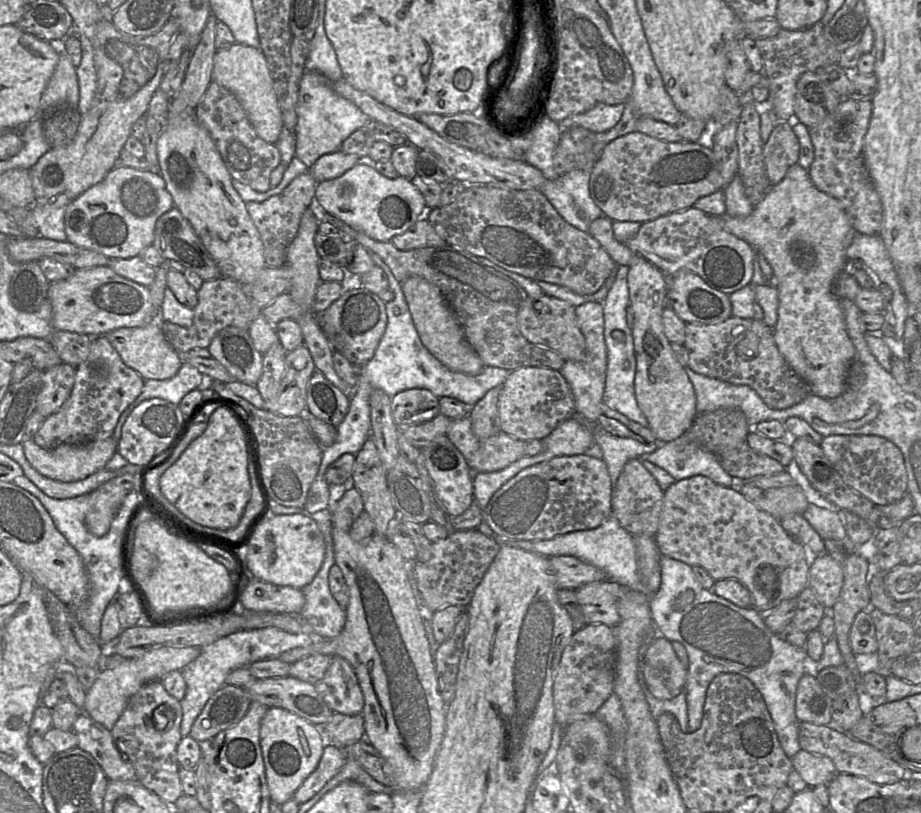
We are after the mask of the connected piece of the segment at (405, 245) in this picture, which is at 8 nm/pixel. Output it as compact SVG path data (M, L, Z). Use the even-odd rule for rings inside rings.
M425 219L417 220L402 234L391 239L391 243L399 250L412 250L431 246L444 246L447 243L436 233Z

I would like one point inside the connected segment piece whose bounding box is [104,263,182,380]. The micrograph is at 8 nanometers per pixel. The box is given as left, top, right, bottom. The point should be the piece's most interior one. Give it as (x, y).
(145, 349)

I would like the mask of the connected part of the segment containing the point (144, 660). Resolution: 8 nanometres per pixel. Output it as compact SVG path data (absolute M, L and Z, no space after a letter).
M197 646L162 647L140 657L127 659L115 668L100 671L92 687L86 691L83 713L111 731L133 694L146 683L161 680L168 672L181 671L201 654L201 650L202 647Z

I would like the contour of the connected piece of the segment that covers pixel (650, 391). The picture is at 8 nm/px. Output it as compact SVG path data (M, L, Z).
M635 255L627 279L636 357L635 397L648 421L648 428L658 443L665 443L677 439L692 425L697 416L695 390L685 367L675 358L671 342L664 333L662 312L666 306L665 274L642 256Z

